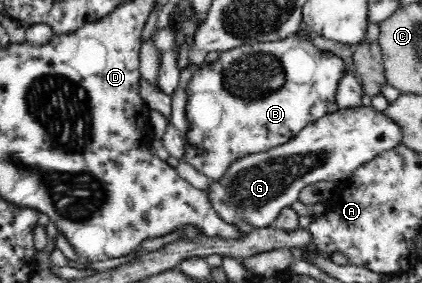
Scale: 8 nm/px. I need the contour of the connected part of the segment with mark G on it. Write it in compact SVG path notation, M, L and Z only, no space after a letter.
M372 106L340 109L304 127L282 146L234 161L225 177L218 182L212 179L206 194L216 214L227 223L234 225L242 217L255 228L268 227L283 208L298 201L306 185L317 181L341 183L364 163L400 145L404 145L404 126L390 114L375 111Z

